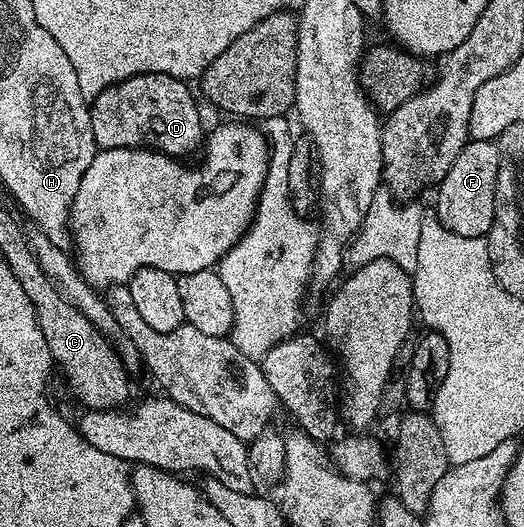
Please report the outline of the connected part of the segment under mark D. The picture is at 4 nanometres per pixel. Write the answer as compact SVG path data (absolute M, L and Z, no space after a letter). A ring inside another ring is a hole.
M143 73L142 75L132 75L127 77L122 83L112 83L103 93L99 93L94 97L89 103L89 116L91 117L91 129L93 130L93 136L97 142L98 148L100 150L106 151L107 149L123 149L124 147L143 147L146 149L152 149L154 151L160 151L162 155L172 155L174 157L186 157L193 150L200 148L203 143L203 131L201 135L201 111L197 108L197 103L199 104L198 96L195 94L188 82L184 79L176 79L171 77L167 73Z

